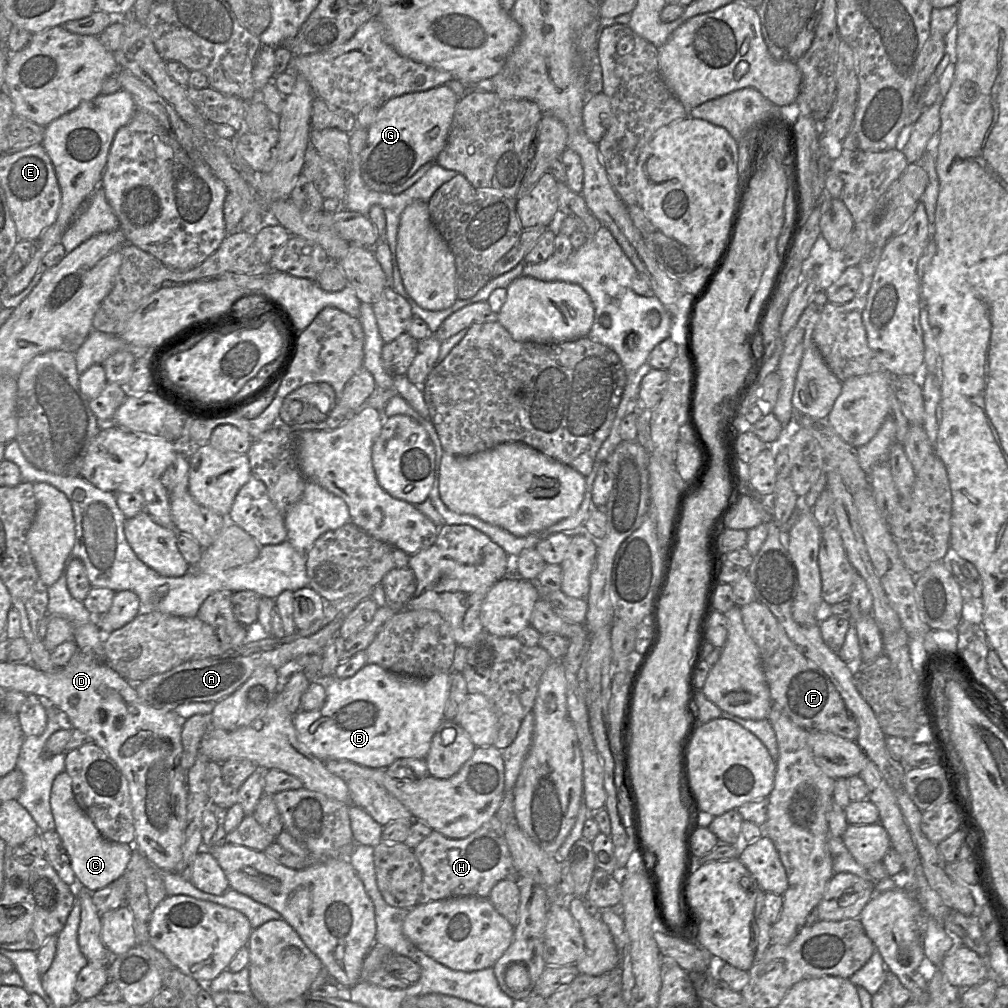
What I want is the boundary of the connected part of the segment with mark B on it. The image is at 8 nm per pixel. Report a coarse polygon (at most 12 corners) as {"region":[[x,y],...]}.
{"region":[[450,672],[318,675],[294,715],[322,761],[426,758]]}

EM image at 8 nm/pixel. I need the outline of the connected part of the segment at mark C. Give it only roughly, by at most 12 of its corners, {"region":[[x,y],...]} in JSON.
{"region":[[65,771],[54,779],[55,830],[77,884],[95,892],[126,872],[134,844],[101,835]]}

